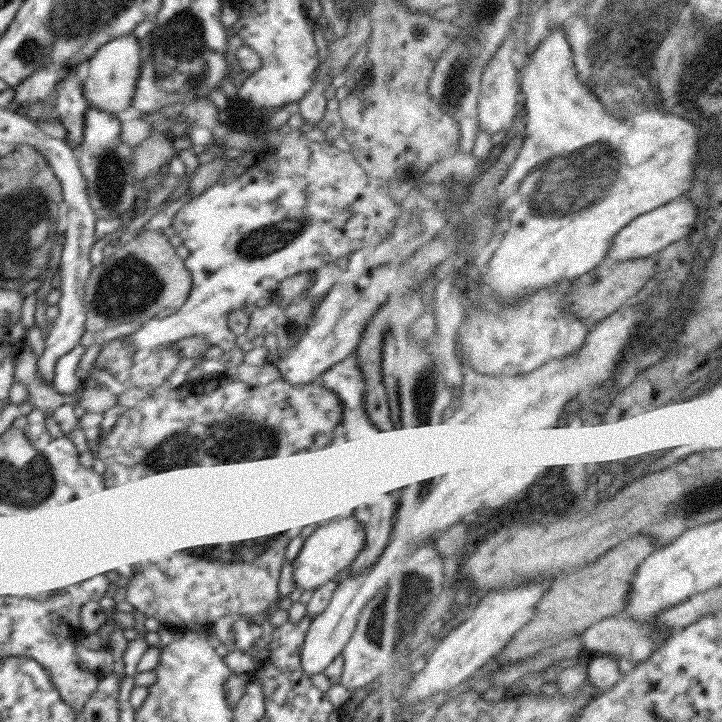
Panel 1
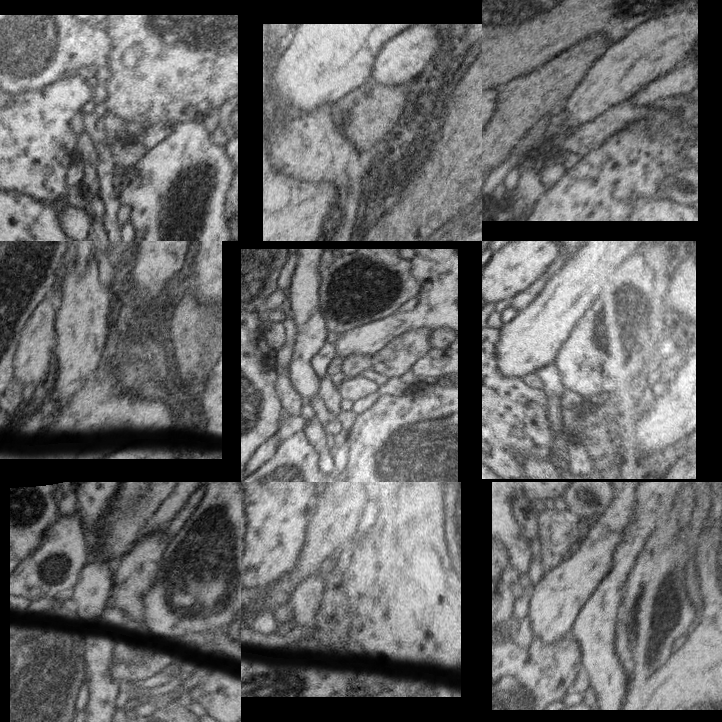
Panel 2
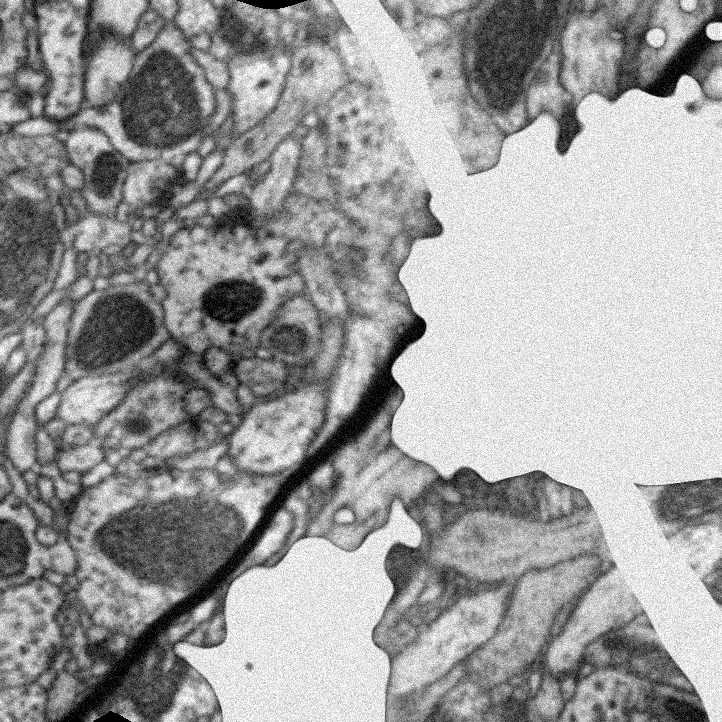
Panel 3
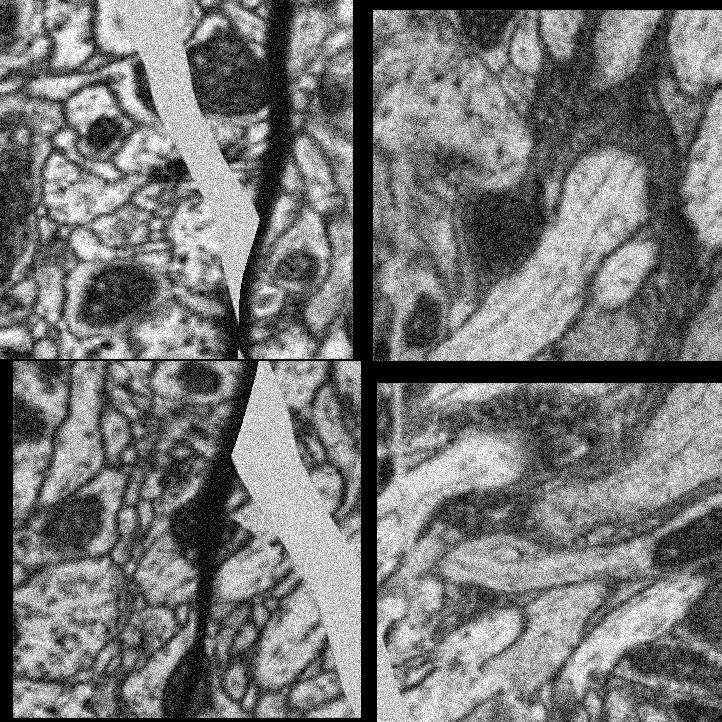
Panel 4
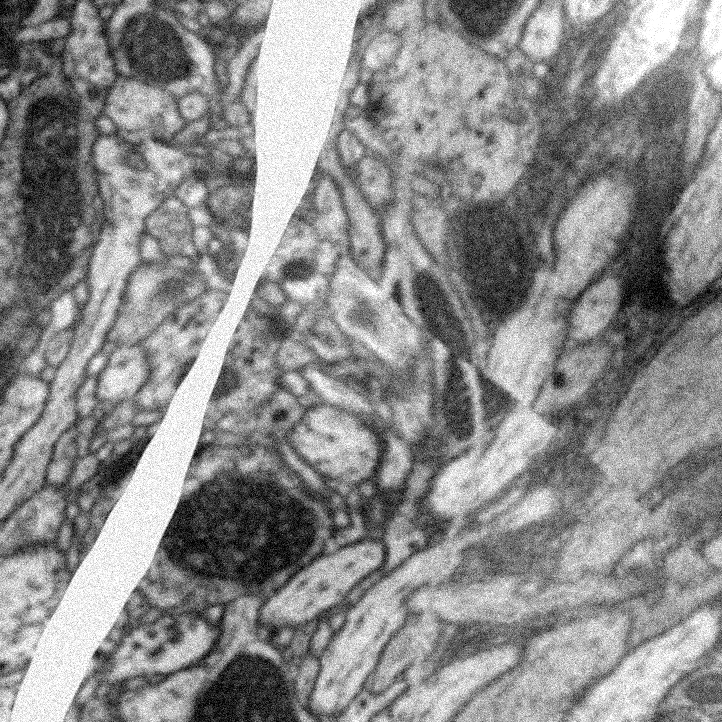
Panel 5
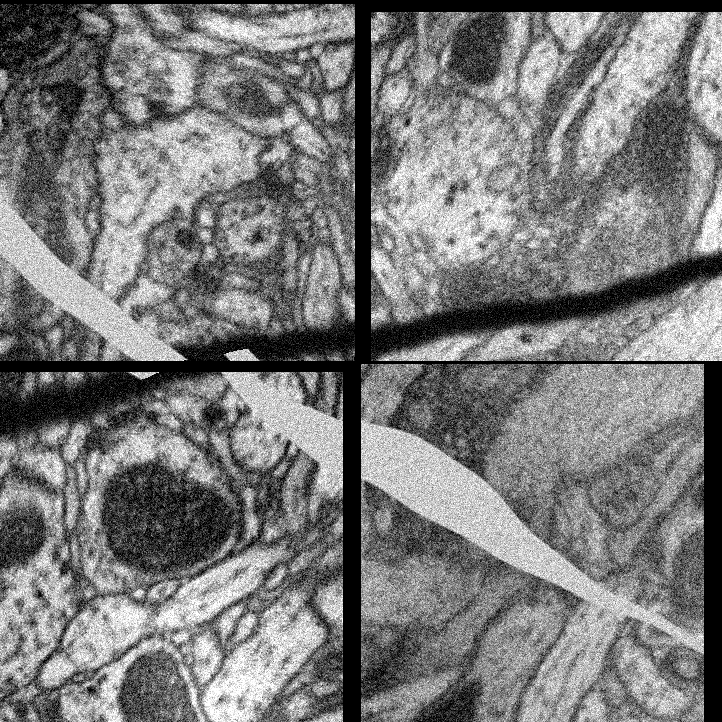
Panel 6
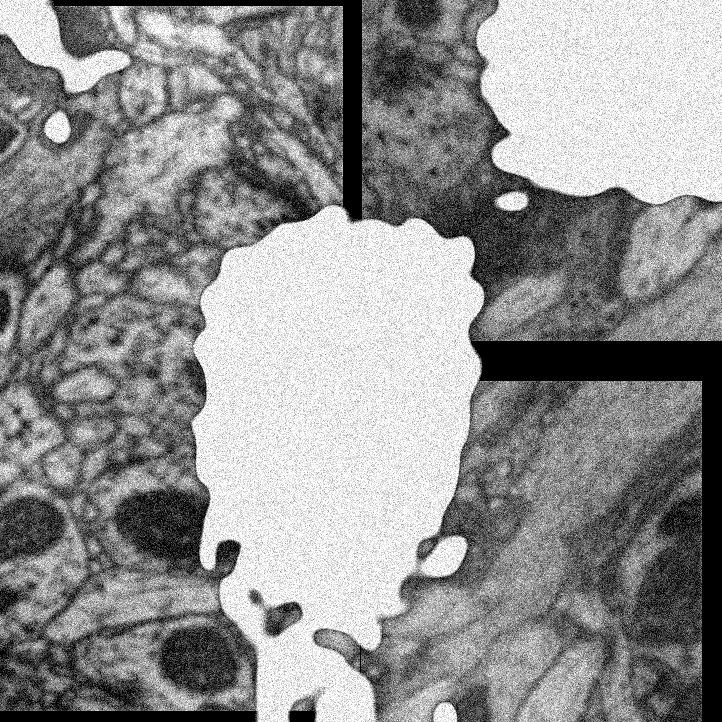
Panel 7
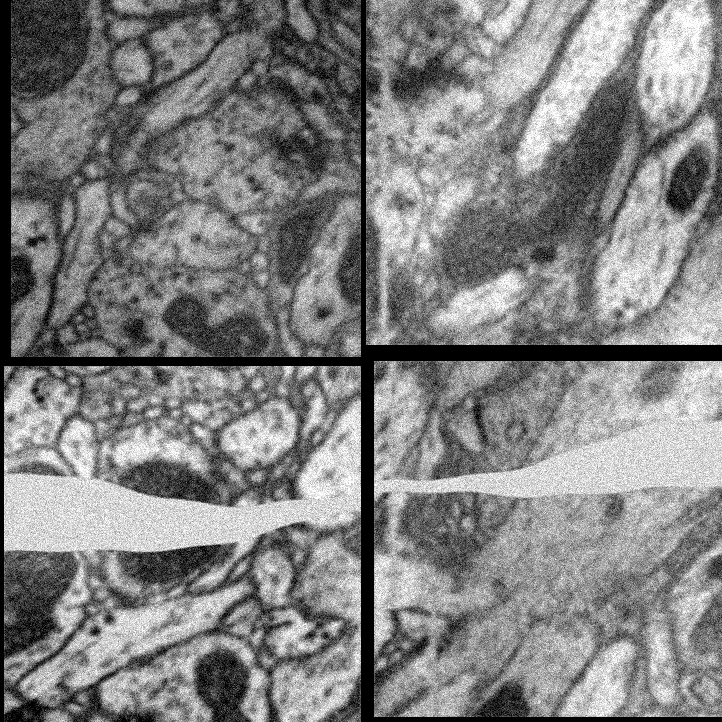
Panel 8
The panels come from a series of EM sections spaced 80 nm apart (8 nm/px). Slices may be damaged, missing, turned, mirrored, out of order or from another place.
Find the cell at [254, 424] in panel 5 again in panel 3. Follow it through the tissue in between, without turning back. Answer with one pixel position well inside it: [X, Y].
[194, 435]

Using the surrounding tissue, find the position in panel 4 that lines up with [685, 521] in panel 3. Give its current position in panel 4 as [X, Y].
[677, 566]

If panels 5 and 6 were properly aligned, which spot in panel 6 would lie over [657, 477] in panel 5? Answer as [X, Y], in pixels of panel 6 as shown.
[617, 441]

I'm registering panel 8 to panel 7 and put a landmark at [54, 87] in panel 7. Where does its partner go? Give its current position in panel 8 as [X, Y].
[34, 78]

